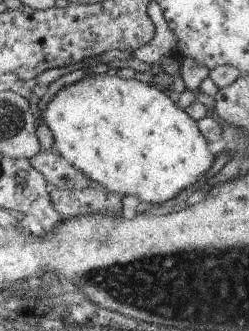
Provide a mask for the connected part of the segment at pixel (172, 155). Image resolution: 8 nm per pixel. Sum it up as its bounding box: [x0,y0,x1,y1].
[40,74,215,203]

